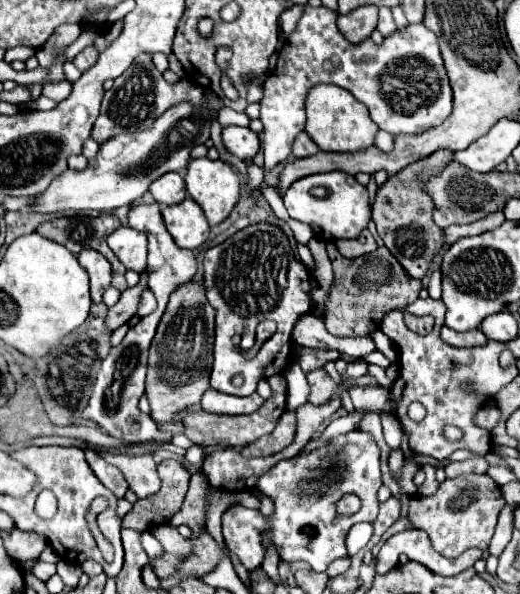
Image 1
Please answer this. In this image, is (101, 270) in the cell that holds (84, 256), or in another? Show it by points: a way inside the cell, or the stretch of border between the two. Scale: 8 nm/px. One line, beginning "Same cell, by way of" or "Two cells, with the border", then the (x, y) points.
Same cell, by way of (92, 266)

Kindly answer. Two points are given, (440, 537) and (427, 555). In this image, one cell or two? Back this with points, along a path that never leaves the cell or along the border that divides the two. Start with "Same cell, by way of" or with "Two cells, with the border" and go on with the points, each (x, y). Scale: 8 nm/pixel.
Two cells, with the border (414, 528), (425, 531), (429, 535), (433, 547), (443, 557), (457, 558), (473, 547), (484, 550)

